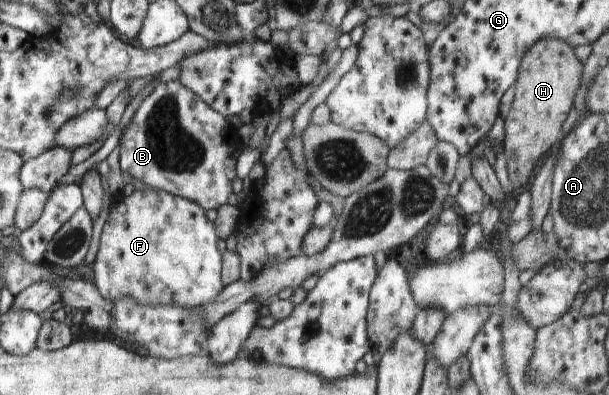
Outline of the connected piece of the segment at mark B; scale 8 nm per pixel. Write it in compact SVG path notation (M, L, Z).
M179 80L161 81L154 85L133 113L129 125L123 130L119 147L119 167L122 171L140 179L155 191L163 190L194 201L205 211L227 204L232 193L231 182L236 177L236 161L243 149L236 139L235 127L228 119L210 108L208 103L197 97Z

